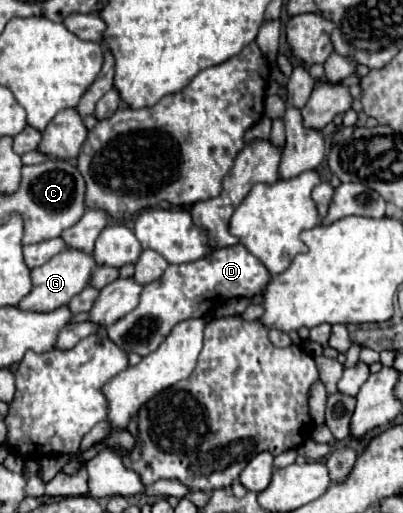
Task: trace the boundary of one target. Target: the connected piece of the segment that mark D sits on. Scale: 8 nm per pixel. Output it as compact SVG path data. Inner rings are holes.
M240 243L212 251L208 257L192 263L170 265L156 283L142 287L138 307L106 329L108 339L112 339L112 343L116 343L124 353L138 353L140 357L146 357L158 349L176 323L192 317L204 317L210 309L228 299L260 295L268 281L270 273L266 267Z

